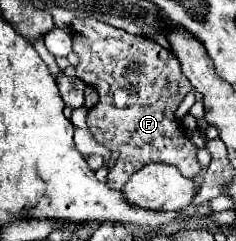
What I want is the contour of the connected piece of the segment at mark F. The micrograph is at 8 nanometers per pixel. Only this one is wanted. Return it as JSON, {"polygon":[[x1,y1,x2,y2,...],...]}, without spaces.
{"polygon":[[75,18,71,22,71,36,73,36,73,52,79,56,77,78,81,78,85,84,97,88,97,92,101,96,99,104,87,112,87,128,101,146,119,152,115,168,107,176,107,186,111,190,121,190,123,184,137,170,141,170,143,166,147,166,151,162,175,164,183,176,195,178,201,172,201,164,197,160,199,148,185,136,185,126,175,118,177,106,193,90,193,86,183,76,181,64,173,56,173,52,143,38,143,36,127,34,127,32,117,30,115,26,107,26,95,18]]}

